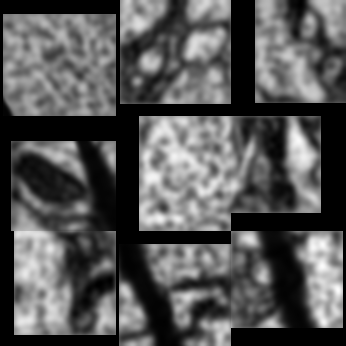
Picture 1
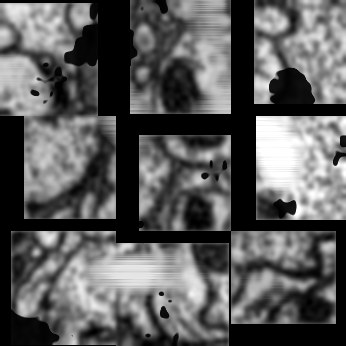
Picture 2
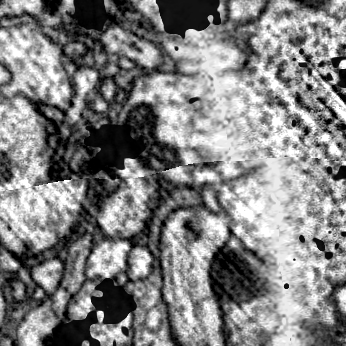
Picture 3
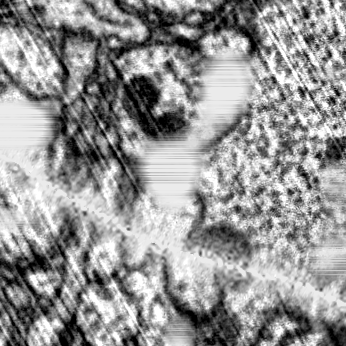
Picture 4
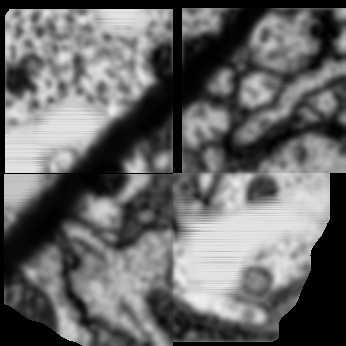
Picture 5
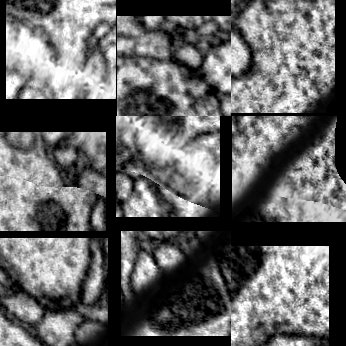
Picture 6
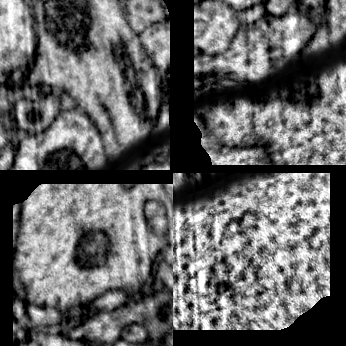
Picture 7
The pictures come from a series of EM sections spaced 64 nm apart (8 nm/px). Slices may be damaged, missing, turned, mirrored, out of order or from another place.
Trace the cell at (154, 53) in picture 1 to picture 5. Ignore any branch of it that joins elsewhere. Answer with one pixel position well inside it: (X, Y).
(325, 101)

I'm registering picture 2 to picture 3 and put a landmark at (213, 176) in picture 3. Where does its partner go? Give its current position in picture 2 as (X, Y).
(222, 154)

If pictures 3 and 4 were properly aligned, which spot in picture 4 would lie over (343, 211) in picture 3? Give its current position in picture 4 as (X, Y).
(319, 196)

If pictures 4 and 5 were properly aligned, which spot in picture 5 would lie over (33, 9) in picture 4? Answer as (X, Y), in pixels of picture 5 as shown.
(170, 314)

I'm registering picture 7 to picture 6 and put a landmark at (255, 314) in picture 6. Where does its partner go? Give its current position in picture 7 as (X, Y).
(266, 123)

